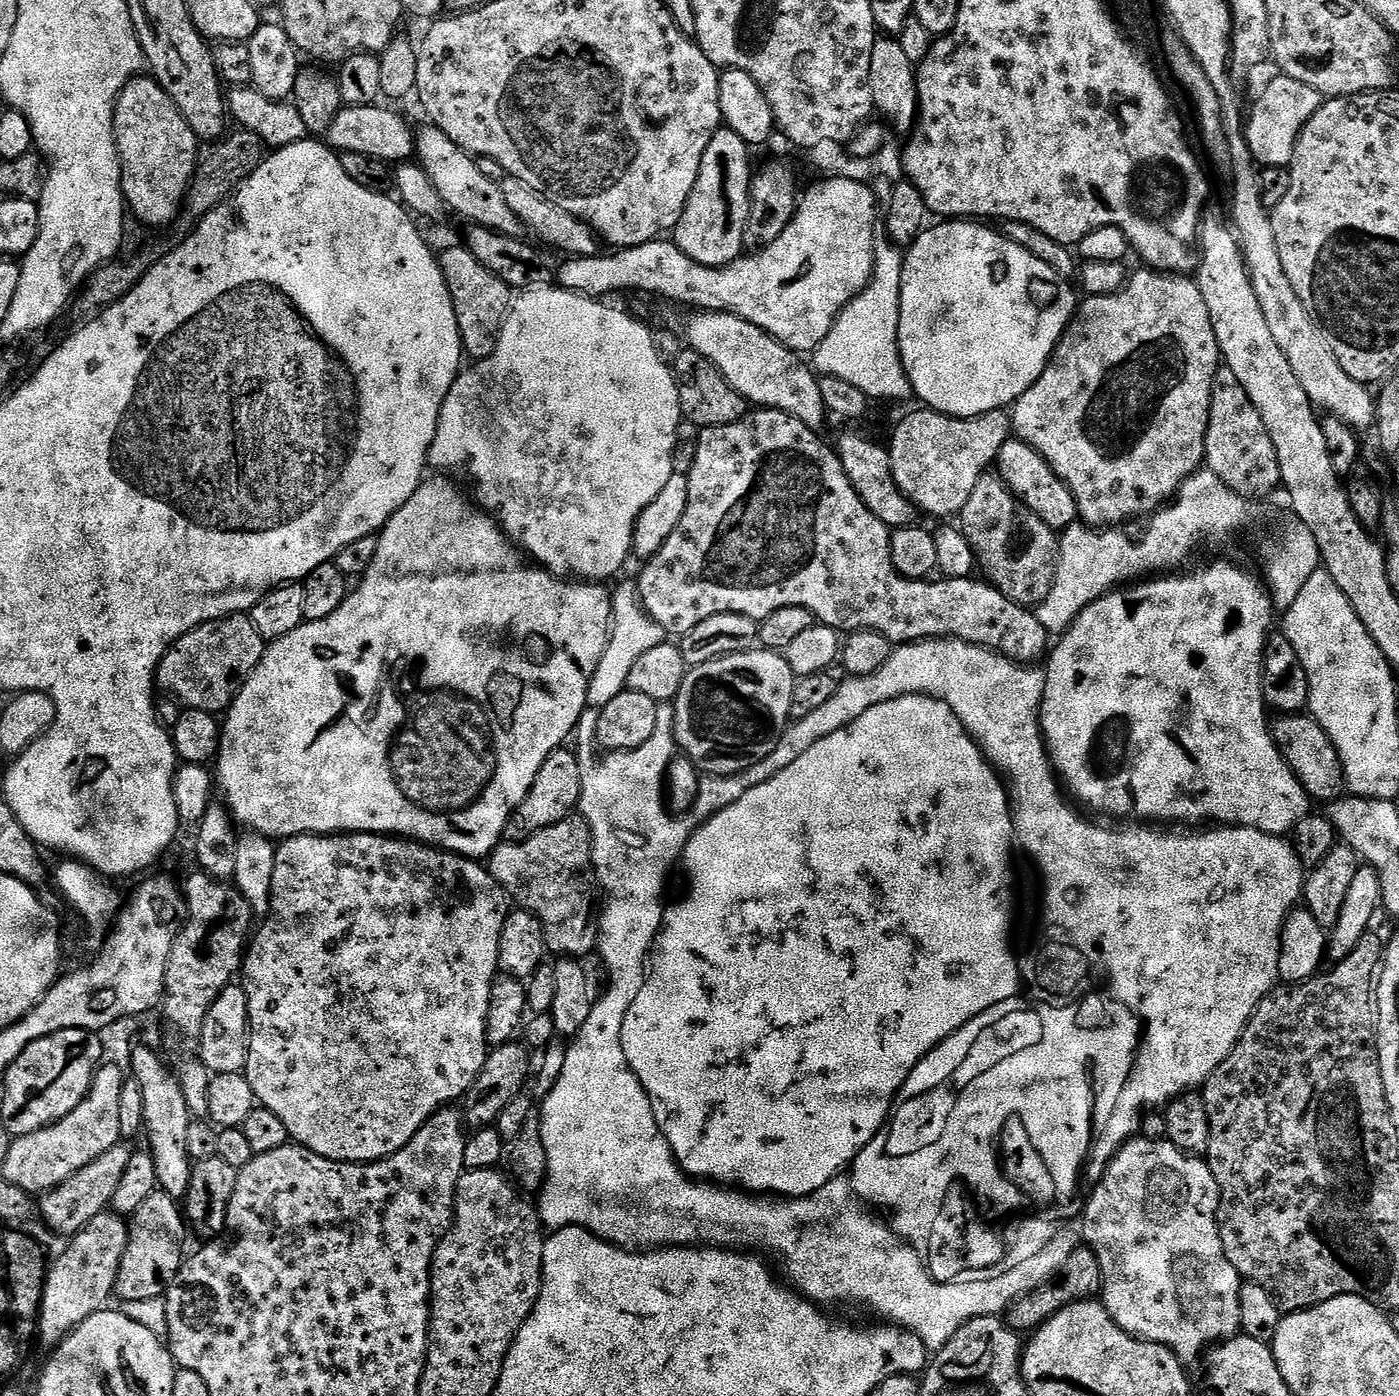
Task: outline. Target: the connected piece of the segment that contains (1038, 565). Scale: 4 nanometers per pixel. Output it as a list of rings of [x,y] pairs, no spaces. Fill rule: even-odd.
[[[985,474],[978,478],[978,486],[974,486],[970,499],[958,517],[958,527],[964,533],[966,542],[970,542],[972,552],[983,579],[998,589],[1006,598],[1025,606],[1037,606],[1050,594],[1050,586],[1056,573],[1057,533],[1042,518],[1038,518],[1020,500],[996,474]]]

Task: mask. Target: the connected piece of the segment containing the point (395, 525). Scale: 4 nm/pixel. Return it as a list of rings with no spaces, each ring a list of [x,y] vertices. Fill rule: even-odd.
[[[436,474],[433,477],[433,480],[428,478],[421,482],[418,490],[414,490],[414,494],[408,501],[380,529],[378,533],[378,550],[374,550],[374,562],[370,562],[370,570],[366,570],[366,574],[359,577],[360,585],[358,590],[351,592],[342,602],[342,606],[338,606],[338,610],[334,610],[334,614],[330,614],[330,618],[307,621],[300,624],[298,630],[286,634],[286,638],[271,641],[265,647],[264,656],[258,662],[258,666],[250,674],[250,678],[244,683],[242,690],[236,696],[236,701],[231,708],[227,709],[222,720],[220,752],[214,761],[214,780],[218,788],[224,791],[225,798],[223,797],[223,799],[226,801],[226,807],[232,813],[233,821],[237,825],[243,826],[245,824],[243,826],[245,829],[255,830],[261,836],[269,838],[277,838],[276,836],[287,838],[309,834],[351,834],[354,832],[391,834],[397,838],[407,838],[422,844],[435,846],[446,852],[455,852],[457,856],[484,858],[496,849],[497,844],[501,843],[504,828],[507,826],[510,817],[512,817],[513,808],[524,801],[530,786],[534,786],[534,778],[538,778],[538,770],[542,770],[546,758],[550,758],[552,751],[561,747],[567,741],[564,740],[567,736],[571,737],[575,733],[581,716],[585,715],[586,709],[589,707],[588,687],[590,686],[590,678],[594,674],[594,670],[608,645],[608,633],[612,622],[612,592],[609,589],[604,589],[607,587],[603,583],[577,582],[571,578],[552,576],[545,568],[529,562],[521,555],[516,545],[504,535],[504,529],[483,508],[473,503],[469,493],[467,496],[452,481],[455,479],[444,474]]]

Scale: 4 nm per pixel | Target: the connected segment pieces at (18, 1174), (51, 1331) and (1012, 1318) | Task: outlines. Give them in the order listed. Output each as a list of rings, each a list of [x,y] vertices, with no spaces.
[[[101,1063],[86,1098],[82,1098],[80,1105],[70,1110],[70,1114],[55,1120],[49,1128],[34,1130],[13,1139],[2,1175],[14,1182],[14,1186],[22,1186],[22,1190],[33,1194],[49,1192],[66,1182],[70,1174],[82,1170],[82,1166],[90,1166],[98,1154],[106,1154],[106,1150],[121,1143],[118,1104],[126,1072],[118,1065],[108,1063]]]
[[[106,1210],[98,1214],[94,1222],[83,1228],[78,1236],[71,1237],[70,1242],[64,1248],[64,1260],[55,1261],[54,1266],[48,1270],[48,1287],[42,1294],[42,1306],[40,1307],[40,1319],[38,1321],[38,1344],[47,1350],[54,1350],[81,1324],[85,1318],[92,1316],[97,1310],[105,1307],[104,1300],[113,1299],[114,1285],[118,1278],[118,1266],[122,1254],[126,1254],[126,1242],[128,1241],[128,1220],[120,1217],[114,1211]]]
[[[1087,1246],[1076,1248],[1070,1254],[1070,1258],[1066,1259],[1065,1264],[1057,1267],[1055,1272],[1051,1278],[1037,1283],[1028,1292],[1017,1295],[1015,1302],[1008,1308],[1006,1313],[1006,1323],[1013,1332],[1017,1334],[1035,1332],[1047,1320],[1054,1318],[1054,1314],[1058,1314],[1058,1310],[1070,1306],[1078,1300],[1095,1297],[1101,1291],[1104,1282],[1104,1275],[1098,1266],[1098,1258]]]

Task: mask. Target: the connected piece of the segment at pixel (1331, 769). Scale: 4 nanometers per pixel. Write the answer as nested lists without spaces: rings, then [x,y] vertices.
[[[1280,714],[1271,725],[1272,737],[1282,754],[1282,758],[1290,766],[1290,770],[1298,778],[1298,782],[1308,791],[1313,801],[1331,802],[1345,795],[1346,781],[1344,767],[1340,764],[1340,755],[1330,742],[1326,730],[1310,714]]]

